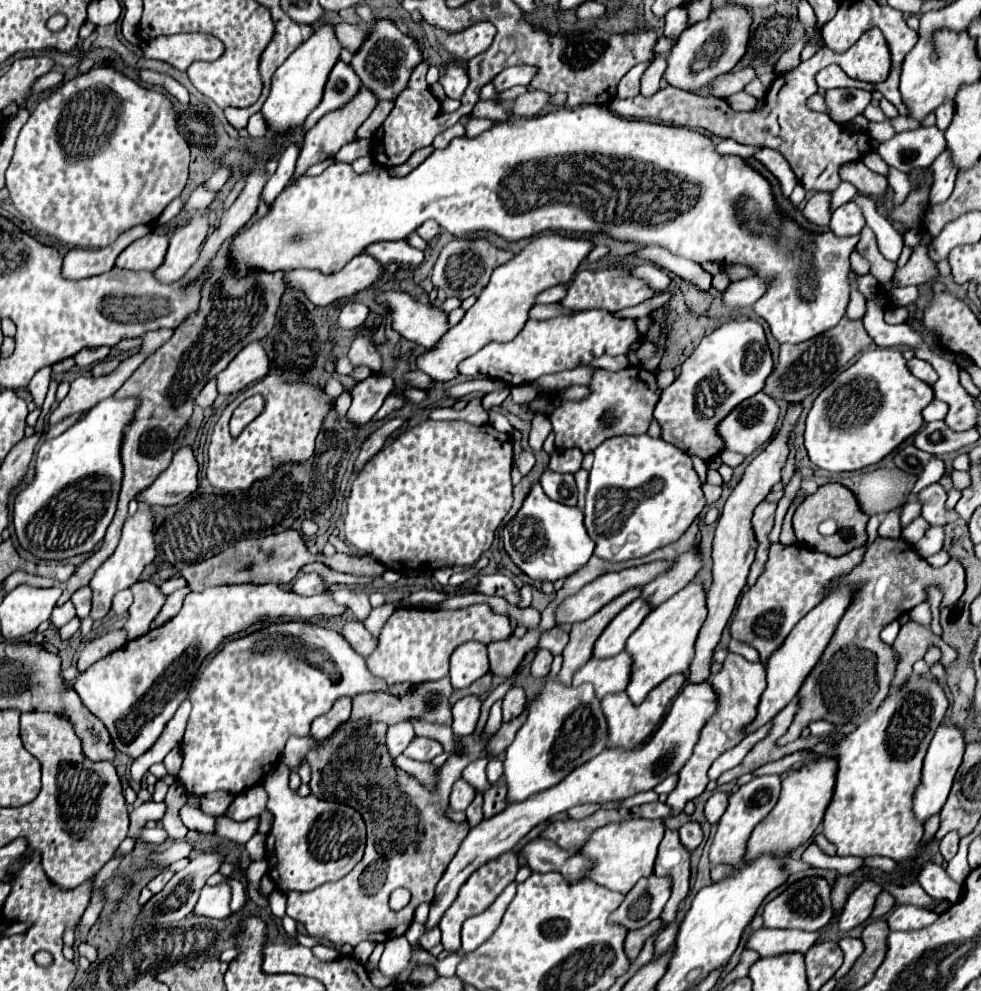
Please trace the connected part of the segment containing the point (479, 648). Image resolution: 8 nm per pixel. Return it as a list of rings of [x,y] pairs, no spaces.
[[[464,643],[450,659],[450,681],[454,689],[464,689],[488,673],[488,655],[484,643]]]

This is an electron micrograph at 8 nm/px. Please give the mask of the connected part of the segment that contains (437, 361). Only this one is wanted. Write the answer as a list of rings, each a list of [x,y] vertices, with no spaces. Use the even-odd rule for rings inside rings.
[[[552,231],[534,235],[518,255],[514,255],[508,263],[500,265],[492,273],[488,287],[484,287],[478,301],[466,311],[464,319],[456,327],[452,327],[432,351],[424,353],[418,359],[418,369],[430,373],[434,381],[452,381],[458,375],[456,367],[460,361],[478,353],[484,345],[492,341],[512,341],[526,325],[528,311],[534,307],[536,295],[550,287],[570,283],[578,265],[588,257],[592,247],[594,243],[590,239],[564,237]]]

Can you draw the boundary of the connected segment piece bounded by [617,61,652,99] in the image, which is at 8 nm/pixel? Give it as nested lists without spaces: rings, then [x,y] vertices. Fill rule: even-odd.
[[[652,61],[640,63],[640,65],[636,65],[632,71],[628,71],[628,73],[624,75],[624,79],[618,83],[617,98],[632,98],[634,95],[640,93],[640,79],[642,79],[642,75],[644,75],[644,71],[648,69],[650,63],[652,63]]]

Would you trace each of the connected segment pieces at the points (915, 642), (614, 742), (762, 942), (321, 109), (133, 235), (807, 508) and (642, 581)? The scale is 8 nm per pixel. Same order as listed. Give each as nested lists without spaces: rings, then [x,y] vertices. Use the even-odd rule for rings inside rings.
[[[925,601],[908,612],[909,622],[902,625],[892,645],[899,654],[897,670],[892,687],[900,687],[910,679],[913,665],[923,659],[931,645],[937,646],[942,652],[943,666],[949,666],[957,657],[957,653],[931,630],[932,613],[930,604]]]
[[[682,673],[670,675],[668,679],[664,679],[664,683],[660,683],[660,687],[654,687],[648,693],[648,699],[644,699],[644,703],[640,703],[640,705],[630,703],[626,691],[606,695],[602,699],[602,709],[604,709],[604,715],[608,719],[608,735],[610,735],[608,747],[634,749],[634,745],[640,745],[654,731],[654,727],[662,721],[668,705],[672,703],[672,699],[676,697],[676,693],[682,689],[684,683],[686,683],[686,677]]]
[[[766,927],[760,931],[754,931],[748,947],[758,951],[760,957],[778,957],[786,953],[800,953],[806,955],[806,951],[820,939],[824,931],[808,933],[808,931],[768,931]]]
[[[344,61],[336,63],[336,67],[332,69],[326,89],[324,89],[324,97],[320,101],[320,105],[308,115],[308,119],[304,121],[304,131],[308,131],[310,127],[316,125],[316,121],[330,113],[340,109],[344,103],[348,103],[348,99],[352,99],[352,95],[356,95],[356,89],[362,87],[362,81],[358,79],[358,75],[352,71],[350,65],[346,65]]]
[[[136,225],[130,231],[124,231],[112,245],[104,249],[72,249],[64,257],[64,277],[68,279],[84,279],[110,271],[114,267],[116,257],[136,239],[148,235],[152,231],[150,225]]]
[[[838,483],[822,485],[814,495],[806,497],[806,501],[794,513],[794,533],[796,533],[798,543],[804,545],[804,547],[810,547],[814,551],[826,553],[830,557],[846,555],[848,551],[864,545],[868,541],[866,523],[868,523],[868,515],[864,515],[860,511],[860,507],[856,503],[856,497],[844,485],[838,485]],[[828,517],[838,521],[838,531],[832,537],[822,537],[818,533],[818,525]]]
[[[654,561],[654,563],[648,563],[648,565],[640,565],[640,567],[632,567],[632,569],[624,569],[620,573],[606,573],[606,575],[600,575],[598,579],[594,579],[592,583],[584,585],[576,595],[572,597],[566,597],[554,611],[556,615],[556,625],[564,625],[564,623],[580,623],[580,621],[586,621],[588,617],[592,617],[596,611],[600,611],[606,603],[610,603],[612,599],[616,599],[618,595],[622,595],[624,591],[628,591],[630,587],[644,587],[646,583],[650,583],[652,579],[656,579],[656,575],[660,575],[662,571],[666,571],[670,565],[670,561]]]

